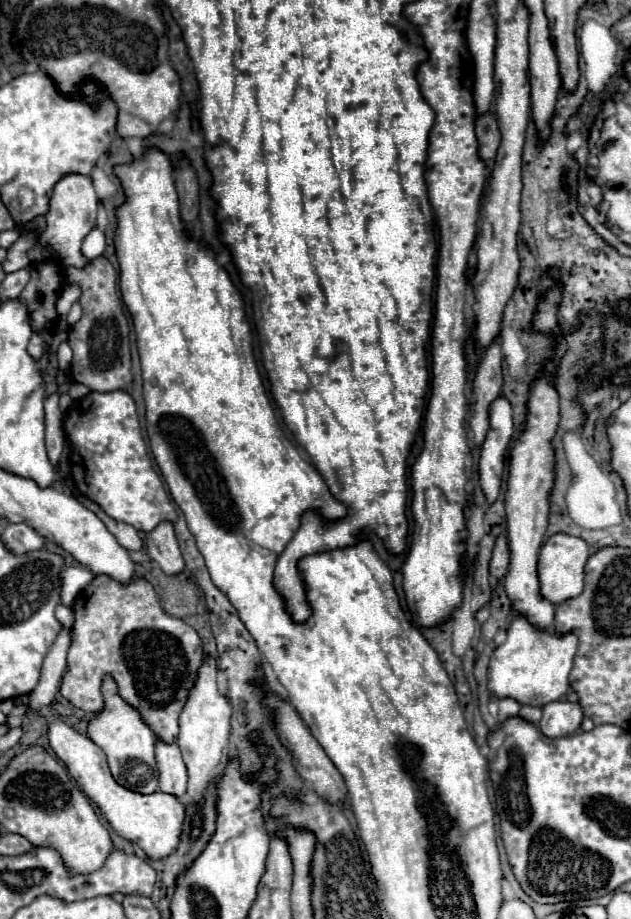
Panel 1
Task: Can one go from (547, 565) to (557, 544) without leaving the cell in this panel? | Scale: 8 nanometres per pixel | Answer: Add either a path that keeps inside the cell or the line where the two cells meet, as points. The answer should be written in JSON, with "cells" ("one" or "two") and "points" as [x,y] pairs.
{"cells":"one","points":[[552,554]]}

